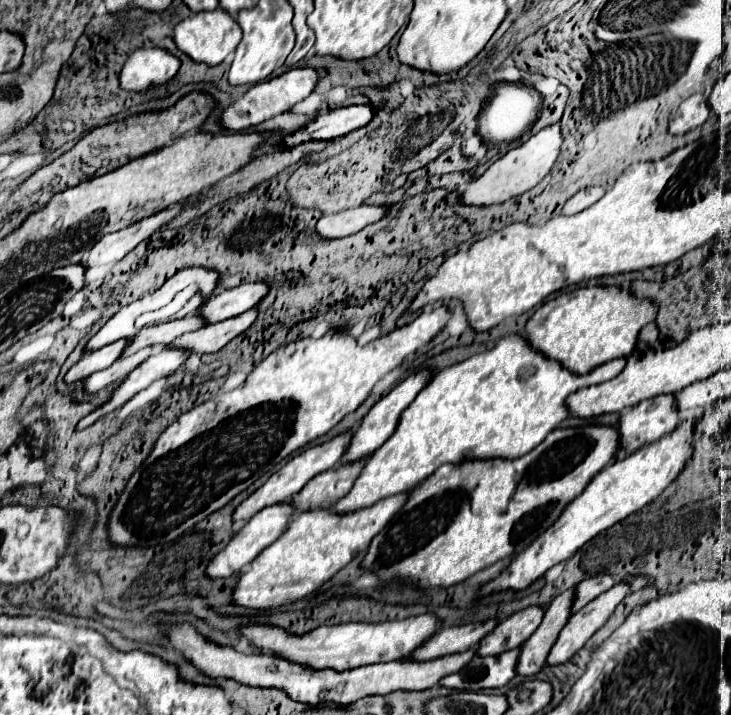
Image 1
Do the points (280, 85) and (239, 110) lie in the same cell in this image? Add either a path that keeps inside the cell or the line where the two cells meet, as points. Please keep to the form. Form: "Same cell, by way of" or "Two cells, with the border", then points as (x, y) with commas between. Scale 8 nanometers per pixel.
Same cell, by way of (257, 92)

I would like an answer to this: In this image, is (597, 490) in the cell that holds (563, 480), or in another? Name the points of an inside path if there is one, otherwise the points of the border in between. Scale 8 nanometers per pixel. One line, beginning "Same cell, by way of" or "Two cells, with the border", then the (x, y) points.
Two cells, with the border (545, 532), (563, 515), (565, 508), (584, 492), (584, 489), (591, 483), (591, 480), (605, 466), (608, 466), (618, 457)

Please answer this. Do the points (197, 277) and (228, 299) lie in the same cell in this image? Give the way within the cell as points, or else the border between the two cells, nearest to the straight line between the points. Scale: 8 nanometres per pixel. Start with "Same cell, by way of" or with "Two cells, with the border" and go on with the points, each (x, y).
Two cells, with the border (196, 313), (206, 303), (206, 299), (210, 299), (218, 290)

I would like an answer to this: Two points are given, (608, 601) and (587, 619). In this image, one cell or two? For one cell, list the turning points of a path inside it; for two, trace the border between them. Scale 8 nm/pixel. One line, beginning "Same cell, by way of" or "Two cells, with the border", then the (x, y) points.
Same cell, by way of (598, 612)

